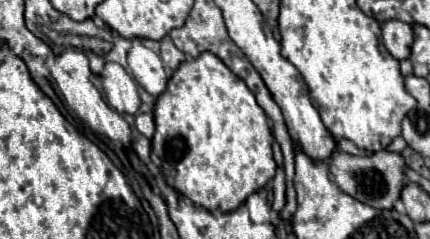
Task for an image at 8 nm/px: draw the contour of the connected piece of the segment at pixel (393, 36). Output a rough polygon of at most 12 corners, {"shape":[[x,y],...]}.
{"shape":[[399,20],[383,22],[383,44],[393,58],[411,54],[413,30]]}

